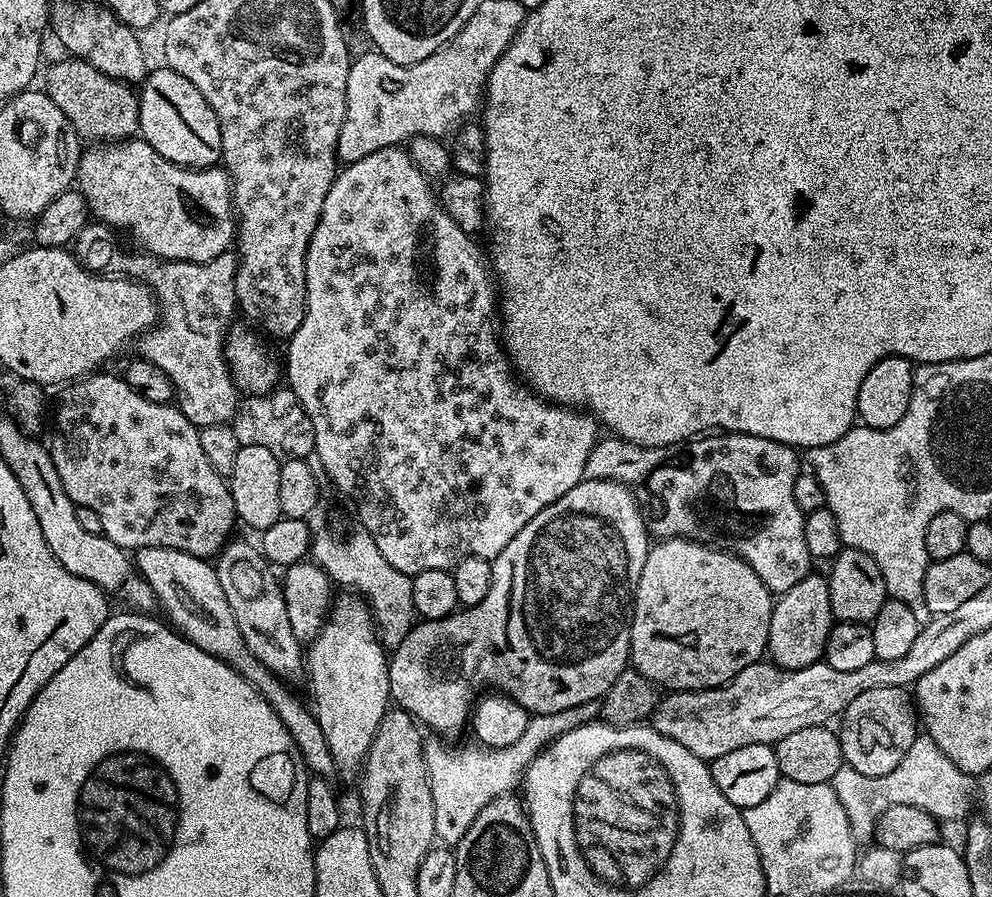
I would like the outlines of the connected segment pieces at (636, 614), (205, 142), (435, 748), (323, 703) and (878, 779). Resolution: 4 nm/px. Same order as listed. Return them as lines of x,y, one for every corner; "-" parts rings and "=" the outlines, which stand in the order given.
665,540
653,543
636,583
630,613
630,664
647,680
668,690
717,688
728,684
746,666
765,655
770,634
773,593
754,574
741,556
696,540
=
153,67
138,88
139,135
154,146
162,158
175,164
197,170
219,165
222,160
222,130
214,110
210,110
206,98
198,94
198,86
194,86
194,82
186,82
186,78
172,68
159,67
=
603,699
582,702
582,706
570,706
541,716
529,715
526,730
518,742
505,748
451,748
451,743
440,738
424,740
424,761
430,782
430,794
434,798
434,830
436,840
444,846
454,846
470,828
470,822
478,816
478,810
494,798
509,795
512,788
521,783
524,770
553,738
583,724
599,721
604,712
=
337,595
328,618
306,648
306,676
312,679
311,707
326,734
336,772
355,777
374,742
382,718
390,711
389,653
380,640
372,609
359,595
=
926,734
917,735
902,762
898,762
890,774
867,776
858,774
858,770
849,766
841,766
830,783
834,794
838,794
838,802
842,802
842,810
846,810
853,836
860,842
873,839
882,810
890,806
916,806
937,820
947,822
966,815
968,807
974,804
973,777
958,770
958,766
954,766
954,762
950,762
950,758
946,758

